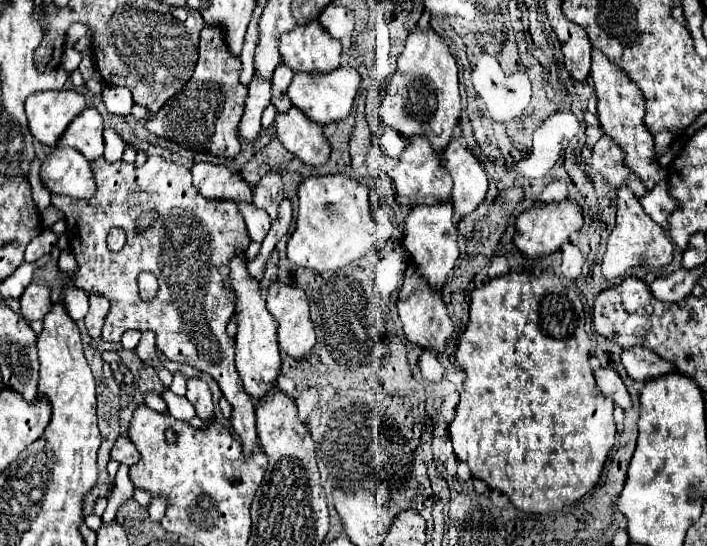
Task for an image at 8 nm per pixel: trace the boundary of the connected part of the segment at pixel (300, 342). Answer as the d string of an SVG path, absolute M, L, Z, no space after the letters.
M272 281L268 287L266 305L278 321L280 347L294 359L306 355L316 343L306 293L300 287Z

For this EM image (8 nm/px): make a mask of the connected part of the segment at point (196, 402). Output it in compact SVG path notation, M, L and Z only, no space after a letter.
M198 377L188 379L188 383L186 383L186 399L196 407L196 413L202 419L212 417L212 393L210 393L208 383L204 383Z

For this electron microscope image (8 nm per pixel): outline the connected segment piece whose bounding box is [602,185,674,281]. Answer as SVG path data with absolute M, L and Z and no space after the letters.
M618 187L616 191L616 201L618 201L618 213L616 213L616 227L608 237L608 247L604 253L602 261L602 275L606 279L618 279L624 277L624 273L634 267L634 265L654 265L654 267L664 267L672 261L674 245L668 239L666 231L660 229L642 209L638 197L626 187Z

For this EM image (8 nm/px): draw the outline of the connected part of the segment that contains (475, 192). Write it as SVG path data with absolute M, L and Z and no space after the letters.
M452 139L442 151L442 165L454 179L452 205L458 215L472 213L486 197L488 177L482 161L460 141Z

